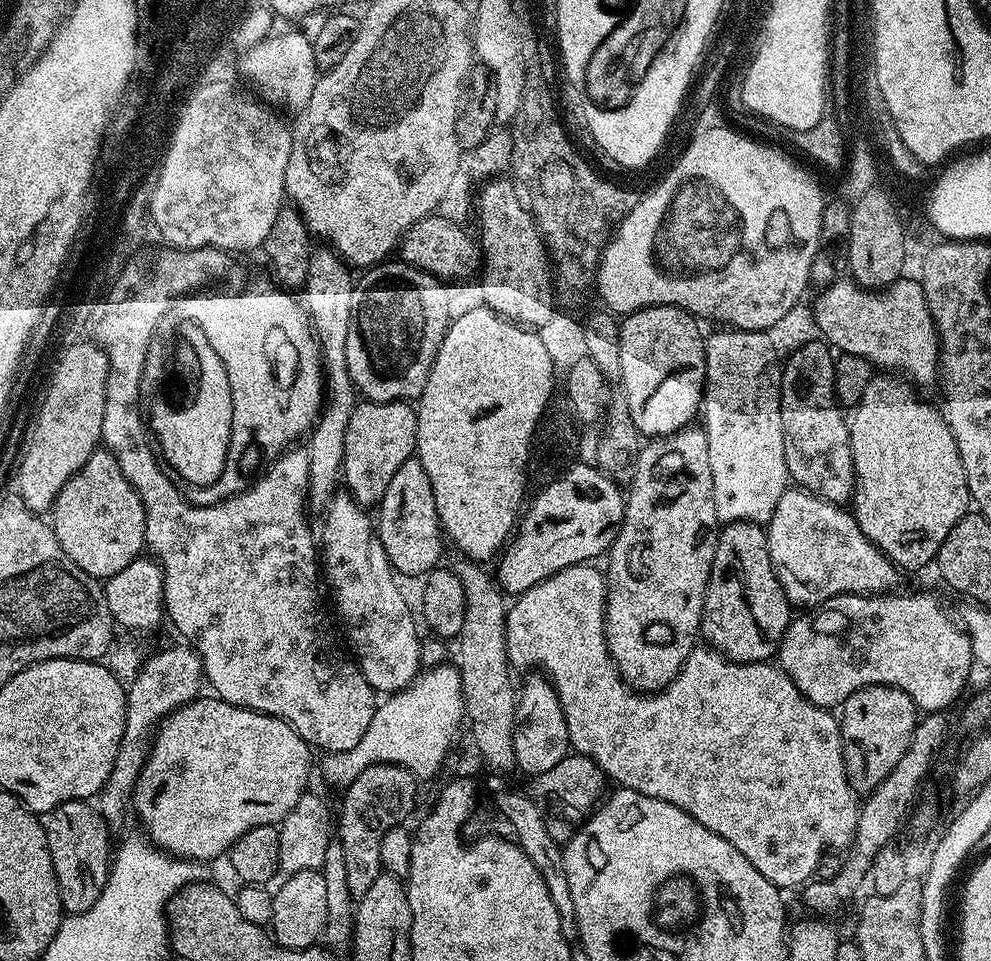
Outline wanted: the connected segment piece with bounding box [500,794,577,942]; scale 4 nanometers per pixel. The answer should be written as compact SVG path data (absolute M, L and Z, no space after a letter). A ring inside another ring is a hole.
M527 795L504 796L500 800L500 812L512 823L511 835L520 849L534 862L538 874L546 882L546 890L550 890L550 898L554 901L554 910L560 915L560 925L565 938L572 942L577 939L576 915L574 914L574 897L570 894L570 882L566 879L566 862L564 861L564 850L561 841L552 837L548 829L549 821L546 819L542 808ZM516 835L516 836L515 836Z

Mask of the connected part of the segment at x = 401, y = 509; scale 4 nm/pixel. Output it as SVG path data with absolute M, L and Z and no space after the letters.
M413 462L398 470L394 482L390 482L390 490L386 490L386 498L378 505L378 519L386 554L390 554L390 566L401 581L423 582L434 569L441 567L442 545L434 518L434 498L430 498L430 486L420 464Z

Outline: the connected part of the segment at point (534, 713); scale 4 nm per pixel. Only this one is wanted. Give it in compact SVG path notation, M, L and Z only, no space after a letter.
M547 679L528 680L518 692L516 701L516 725L514 726L514 754L516 768L529 772L529 777L536 777L550 766L562 762L562 758L569 755L568 731L566 718L562 714L562 706L556 697L556 689Z

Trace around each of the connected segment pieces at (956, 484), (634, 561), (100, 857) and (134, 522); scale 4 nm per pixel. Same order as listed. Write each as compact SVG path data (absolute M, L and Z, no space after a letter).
M876 374L873 375L872 381L866 386L866 394L862 394L862 398L854 405L853 416L850 416L849 444L850 454L853 455L853 472L855 480L855 491L850 501L850 511L856 519L858 530L862 530L862 534L866 534L868 541L873 544L879 552L887 560L892 561L897 569L903 570L905 573L916 572L919 568L924 568L935 561L938 550L942 546L942 542L946 538L946 534L950 534L950 530L954 530L956 523L966 515L970 510L970 500L966 495L964 486L964 471L960 465L960 455L958 454L958 446L954 442L954 434L950 434L948 424L945 422L941 411L931 408L928 404L923 404L918 397L915 396L913 385L907 379L901 378L896 374Z
M689 426L669 436L649 439L635 456L631 476L632 485L626 488L624 521L602 556L602 571L608 581L604 633L624 683L641 694L651 694L666 687L678 675L688 655L697 647L704 595L722 527L715 516L714 485L703 427Z
M88 800L62 802L43 821L54 874L58 878L60 901L65 913L88 912L102 894L108 881L113 845L108 845L110 829L95 803Z
M107 462L93 463L73 486L60 514L58 535L73 562L101 582L141 567L148 555L146 514L142 514L138 498L124 485L118 470Z

